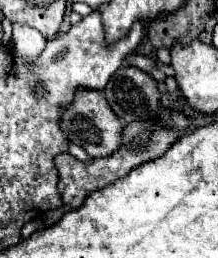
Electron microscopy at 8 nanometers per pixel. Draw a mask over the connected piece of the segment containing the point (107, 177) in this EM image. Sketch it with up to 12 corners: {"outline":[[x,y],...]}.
{"outline":[[181,112],[131,122],[121,148],[79,162],[57,156],[59,192],[73,210],[91,192],[165,154],[187,130]]}

